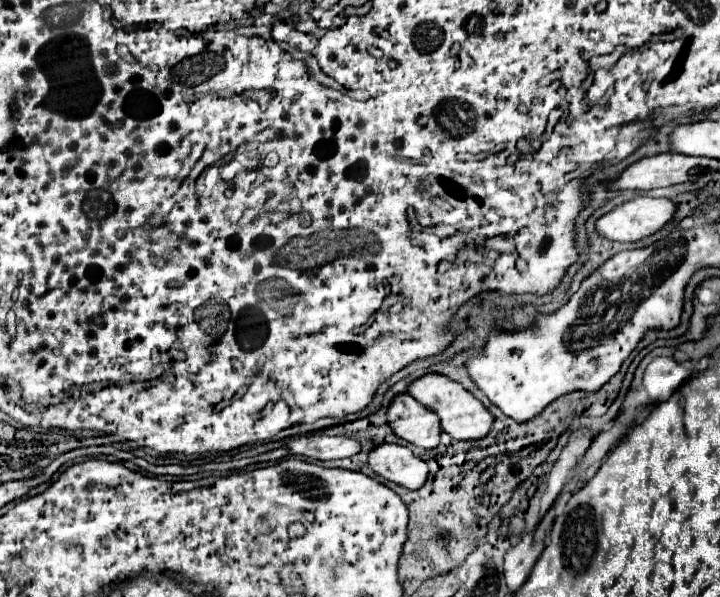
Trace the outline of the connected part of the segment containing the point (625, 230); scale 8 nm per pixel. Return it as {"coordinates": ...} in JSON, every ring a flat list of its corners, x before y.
{"coordinates":[[636,197,600,217,596,229,606,239,636,243,662,231,674,219,676,207,678,205,666,197]]}

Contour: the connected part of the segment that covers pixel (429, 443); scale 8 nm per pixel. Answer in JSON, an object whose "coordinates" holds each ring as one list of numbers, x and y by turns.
{"coordinates":[[408,393,394,399,388,409,388,421,396,435,412,445,424,449,434,449,440,445,442,429,438,415,426,405,414,401]]}

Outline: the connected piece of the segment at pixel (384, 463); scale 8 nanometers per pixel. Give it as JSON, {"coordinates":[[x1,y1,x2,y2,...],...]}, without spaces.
{"coordinates":[[378,445,368,455,370,467,384,479,406,489,420,489,428,479,428,465,402,445]]}

